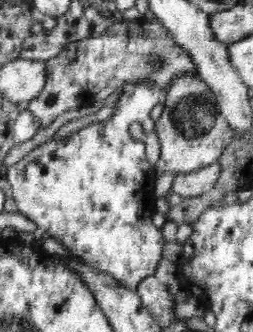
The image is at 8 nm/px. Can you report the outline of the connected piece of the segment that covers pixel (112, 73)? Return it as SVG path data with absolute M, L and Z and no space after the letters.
M142 19L135 21L118 21L102 37L89 37L80 41L68 43L66 50L60 55L46 61L48 75L46 85L42 93L36 99L29 102L27 107L38 119L41 127L48 127L54 123L58 115L64 111L70 111L75 107L90 104L95 100L104 100L111 93L116 93L124 85L152 85L162 93L166 93L168 87L174 83L176 77L192 76L198 78L199 69L196 68L191 53L174 41L168 28L160 21L145 22Z

